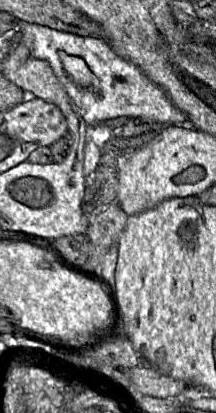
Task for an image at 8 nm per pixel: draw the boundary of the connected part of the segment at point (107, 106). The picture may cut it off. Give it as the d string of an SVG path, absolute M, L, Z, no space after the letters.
M20 21L20 31L22 32L21 41L29 48L30 57L49 63L55 76L63 85L87 125L101 124L106 120L119 116L128 116L131 118L148 118L161 125L175 125L185 129L195 129L187 116L171 102L167 94L136 65L119 56L106 40L83 37L25 21Z

